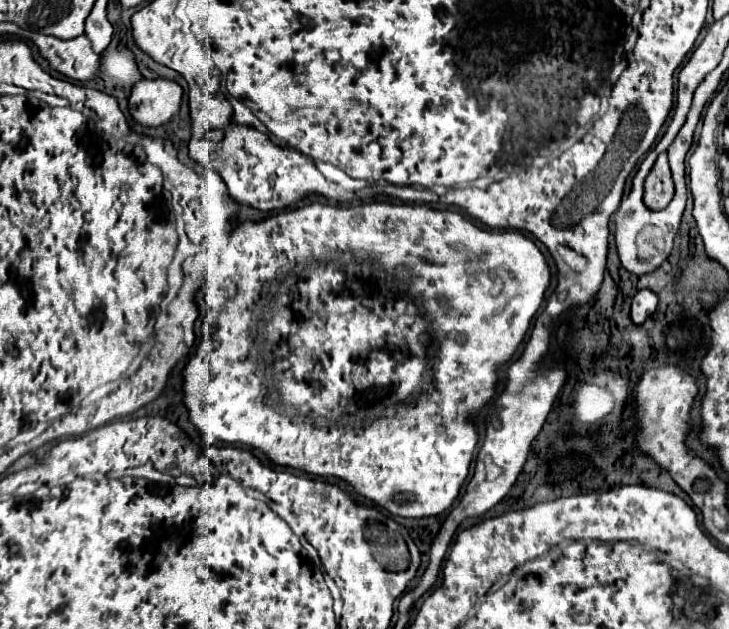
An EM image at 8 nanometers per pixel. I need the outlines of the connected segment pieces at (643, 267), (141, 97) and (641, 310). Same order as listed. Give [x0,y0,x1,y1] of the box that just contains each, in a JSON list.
[[615,175,688,275],[129,79,183,127],[631,289,657,325]]

